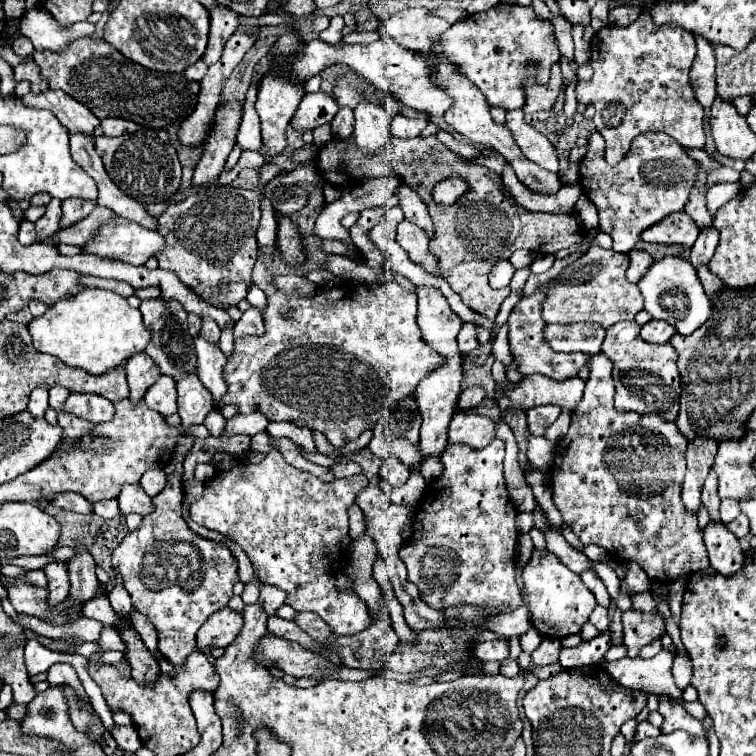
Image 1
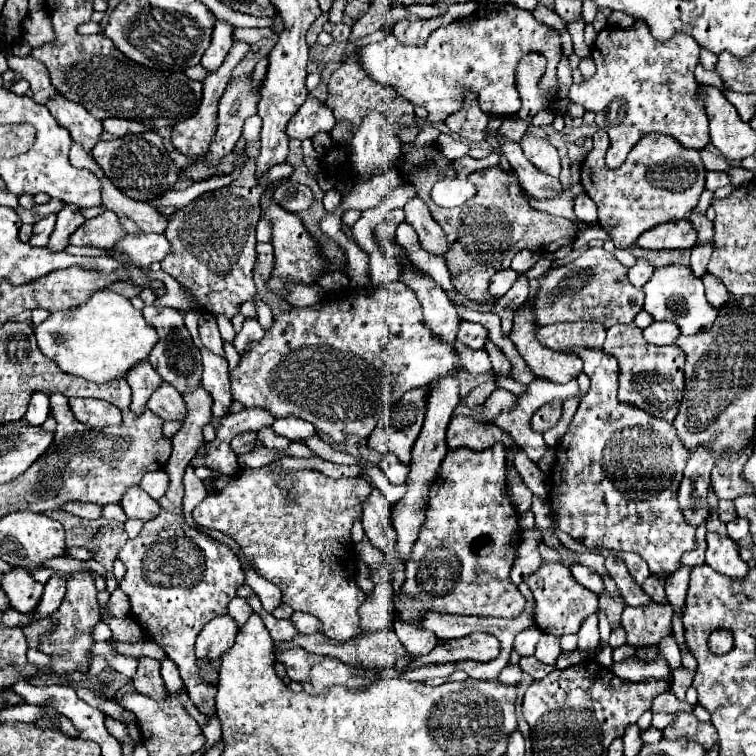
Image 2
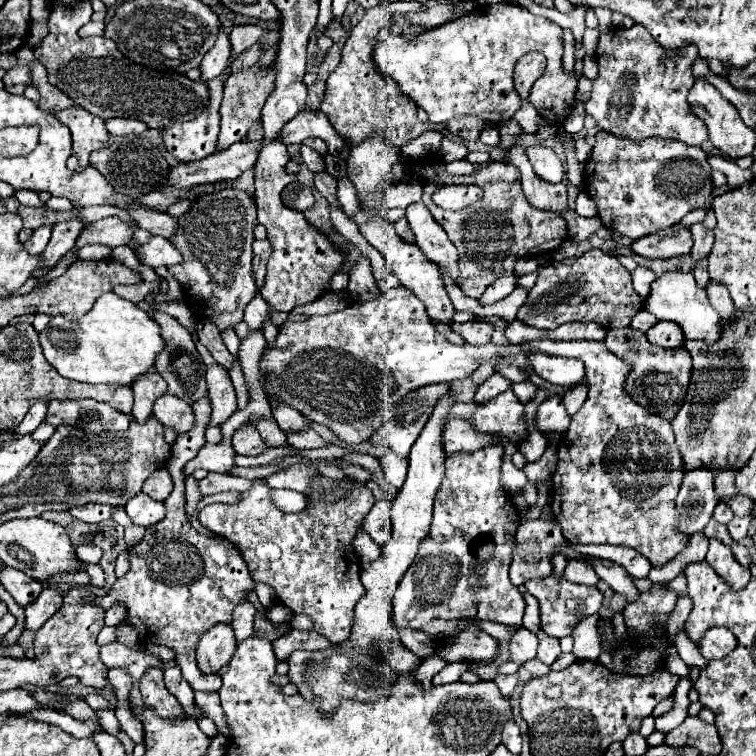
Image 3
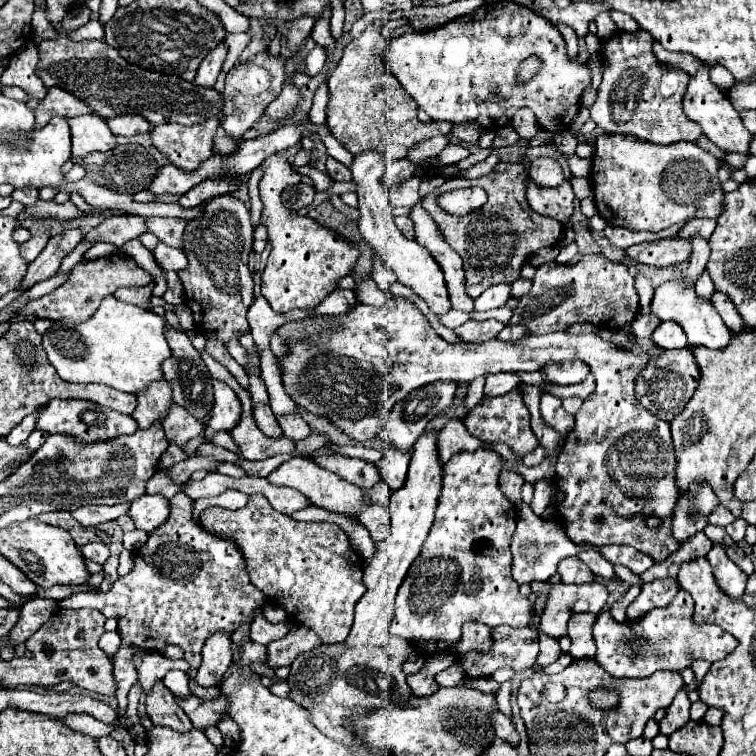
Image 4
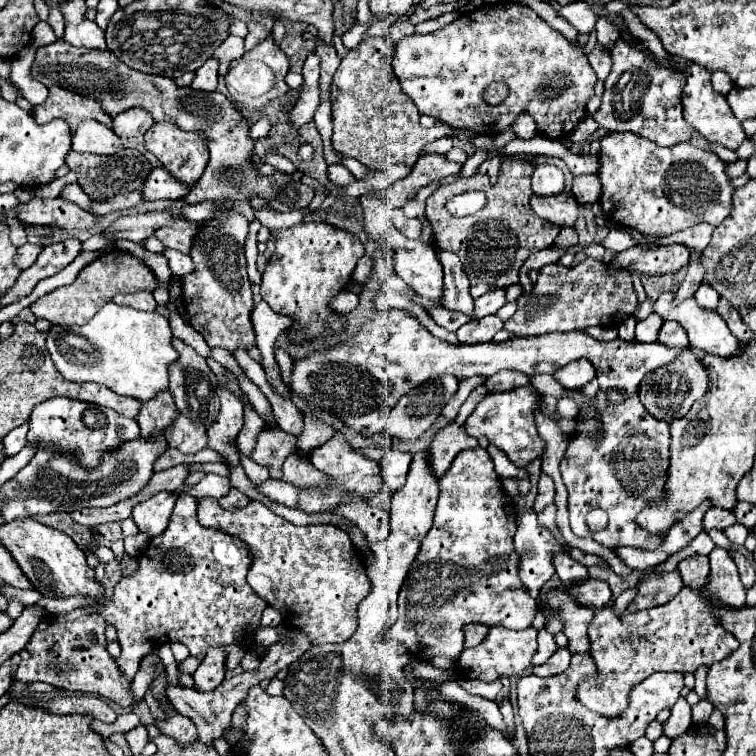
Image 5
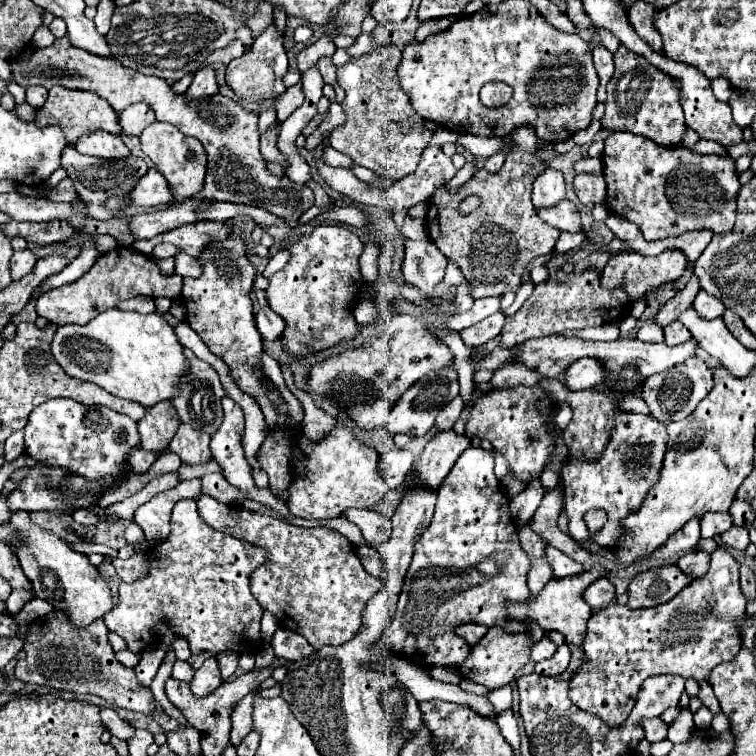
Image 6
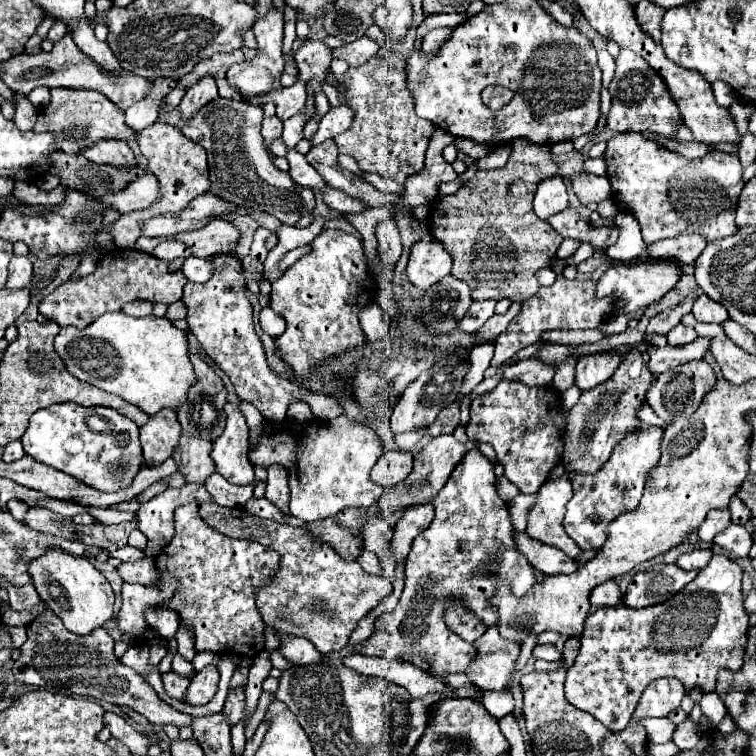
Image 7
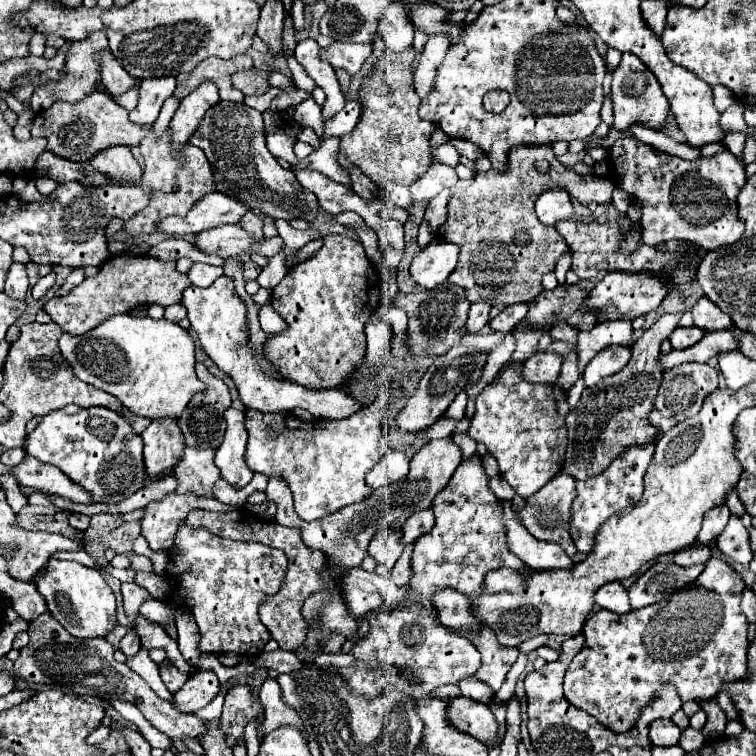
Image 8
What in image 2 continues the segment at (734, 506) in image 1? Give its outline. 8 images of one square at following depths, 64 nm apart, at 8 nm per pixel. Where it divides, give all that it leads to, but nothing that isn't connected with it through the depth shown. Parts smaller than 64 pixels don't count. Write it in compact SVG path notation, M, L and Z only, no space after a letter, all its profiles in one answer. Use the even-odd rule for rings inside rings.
M720 500L718 504L718 516L722 522L730 522L736 518L736 508L734 508L734 500Z

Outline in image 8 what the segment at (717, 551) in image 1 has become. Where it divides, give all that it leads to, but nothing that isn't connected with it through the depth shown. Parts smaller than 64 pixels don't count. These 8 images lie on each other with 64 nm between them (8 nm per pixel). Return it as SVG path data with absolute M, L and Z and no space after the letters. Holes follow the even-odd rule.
M714 556L692 584L668 600L628 614L594 612L584 624L584 646L566 670L564 696L612 732L630 730L662 682L674 684L682 702L716 698L722 682L744 678L746 670L748 620L740 610L742 590L740 574Z

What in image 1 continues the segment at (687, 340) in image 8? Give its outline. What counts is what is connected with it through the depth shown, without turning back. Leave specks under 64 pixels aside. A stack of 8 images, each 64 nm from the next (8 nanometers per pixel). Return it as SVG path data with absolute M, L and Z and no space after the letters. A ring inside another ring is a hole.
M650 320L648 324L642 326L640 336L642 336L644 342L666 344L674 332L676 332L676 330L674 330L668 322L664 322L664 320Z

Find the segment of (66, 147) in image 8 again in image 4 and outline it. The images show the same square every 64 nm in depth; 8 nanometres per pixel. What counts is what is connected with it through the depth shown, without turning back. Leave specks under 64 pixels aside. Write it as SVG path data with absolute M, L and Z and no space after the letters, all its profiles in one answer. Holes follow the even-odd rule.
M50 86L50 88L46 88L44 100L40 102L40 106L34 112L36 112L36 124L42 128L54 116L80 116L80 114L88 114L92 110L76 96L64 92L58 86Z

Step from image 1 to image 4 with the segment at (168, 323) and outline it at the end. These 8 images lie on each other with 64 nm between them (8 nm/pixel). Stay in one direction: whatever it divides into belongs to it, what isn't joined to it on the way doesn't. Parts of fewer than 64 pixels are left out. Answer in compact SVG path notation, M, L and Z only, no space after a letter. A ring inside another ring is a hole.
M168 322L164 326L164 336L166 336L168 346L172 350L172 356L168 360L164 360L160 366L162 366L166 382L172 388L174 402L188 408L192 412L192 416L196 416L198 420L208 420L210 408L212 408L212 382L210 382L210 372L200 358L200 352L192 346L186 332L172 328Z

